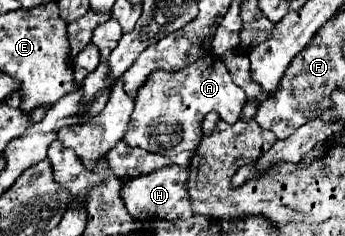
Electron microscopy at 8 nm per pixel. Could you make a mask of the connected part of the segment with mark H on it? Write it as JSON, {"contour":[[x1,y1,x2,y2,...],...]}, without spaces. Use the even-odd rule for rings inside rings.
{"contour":[[164,166,164,170,156,170,156,174,146,174,144,178,134,178,126,186,122,186,122,198,136,220,186,220,194,212,190,208,190,200,186,194,186,180,188,180,188,170,182,166]]}

